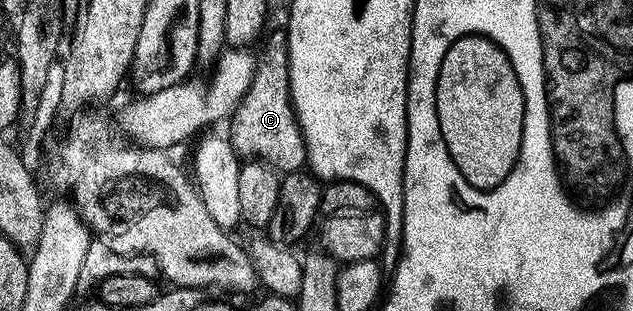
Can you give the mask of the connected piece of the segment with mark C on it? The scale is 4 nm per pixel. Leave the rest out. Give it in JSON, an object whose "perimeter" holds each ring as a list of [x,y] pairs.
{"perimeter":[[[279,29],[267,39],[263,52],[258,52],[255,75],[247,91],[239,100],[238,106],[230,116],[231,133],[229,140],[239,157],[258,157],[266,159],[275,166],[276,171],[286,173],[298,171],[307,162],[307,146],[303,131],[299,128],[299,118],[295,116],[295,107],[291,103],[291,90],[289,89],[289,49],[287,48],[286,30]]]}

